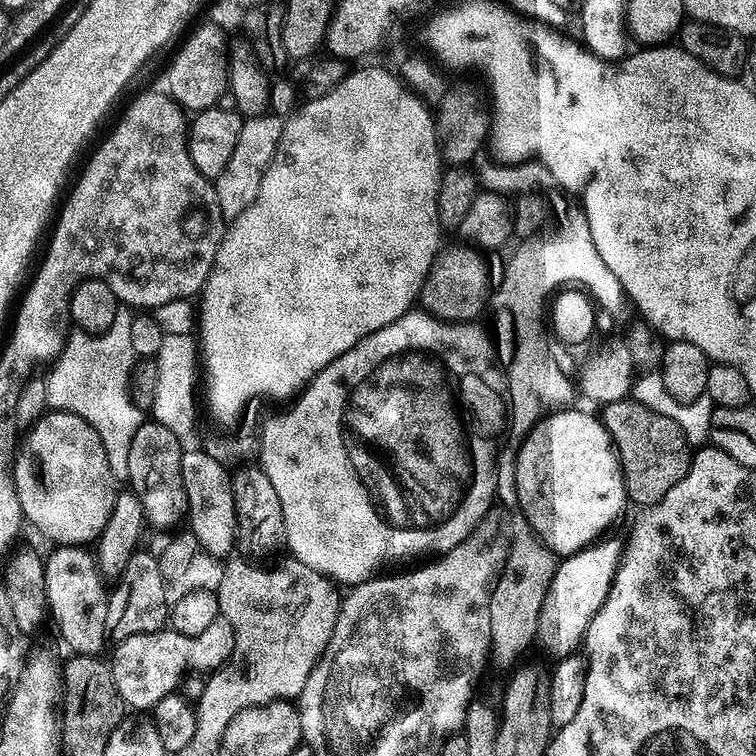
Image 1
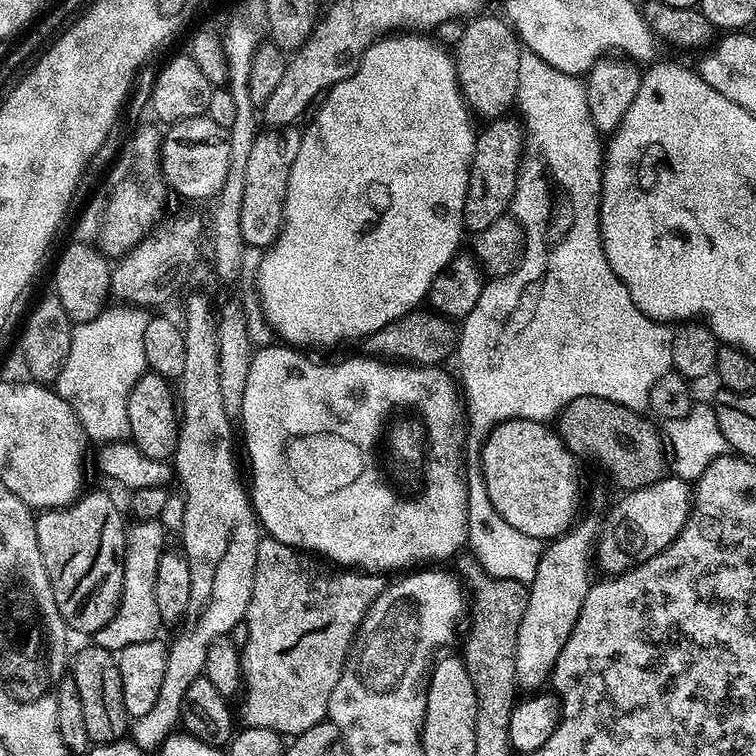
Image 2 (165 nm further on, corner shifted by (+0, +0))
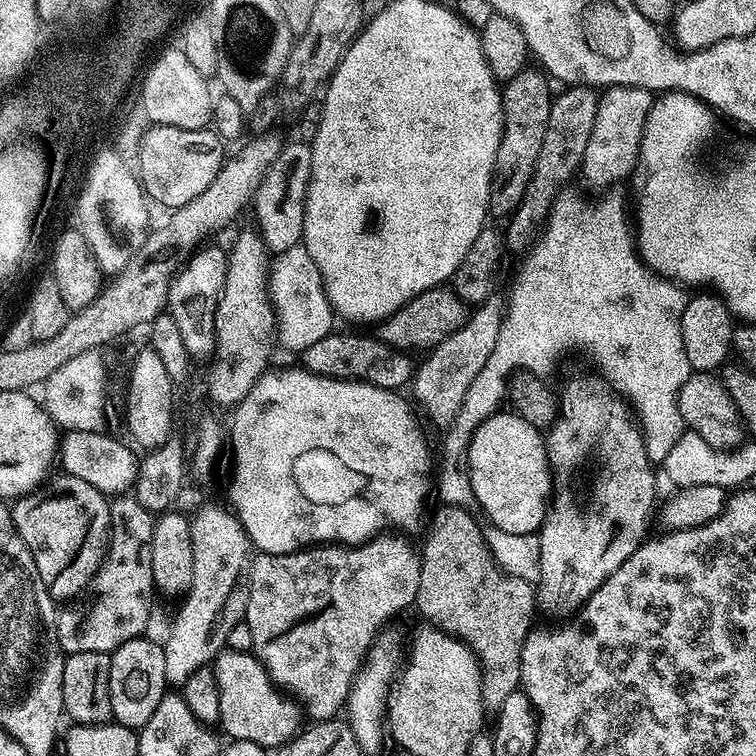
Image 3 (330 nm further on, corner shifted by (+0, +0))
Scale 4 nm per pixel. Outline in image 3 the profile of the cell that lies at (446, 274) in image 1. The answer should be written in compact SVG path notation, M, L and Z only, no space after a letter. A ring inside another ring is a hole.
M331 334L316 342L314 346L302 353L303 367L315 376L328 376L331 380L356 380L362 384L373 384L376 388L387 388L389 390L400 390L400 387L407 385L414 375L414 364L411 364L409 357L388 348L379 339L370 340L366 336L337 336Z

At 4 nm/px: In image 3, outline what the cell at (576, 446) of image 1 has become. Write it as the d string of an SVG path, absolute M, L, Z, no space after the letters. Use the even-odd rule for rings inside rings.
M511 410L496 412L474 430L468 447L468 477L472 487L472 500L480 503L488 515L487 523L506 534L539 533L540 523L548 513L548 501L552 495L552 471L548 468L548 445L541 429L530 426L526 418Z

